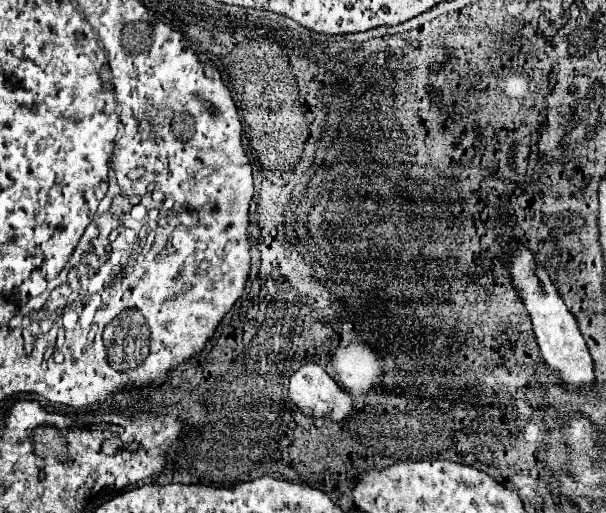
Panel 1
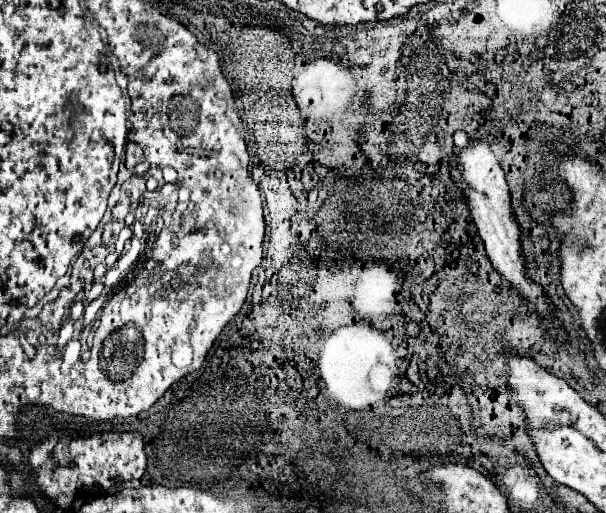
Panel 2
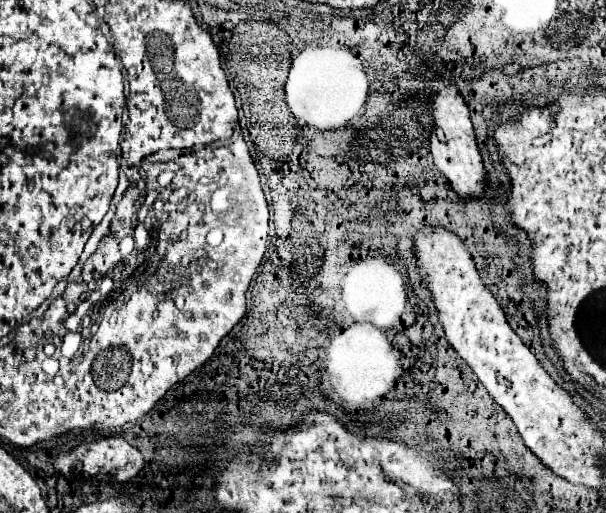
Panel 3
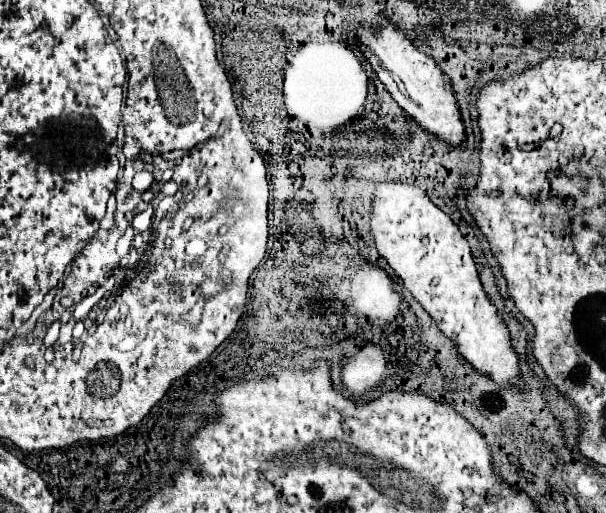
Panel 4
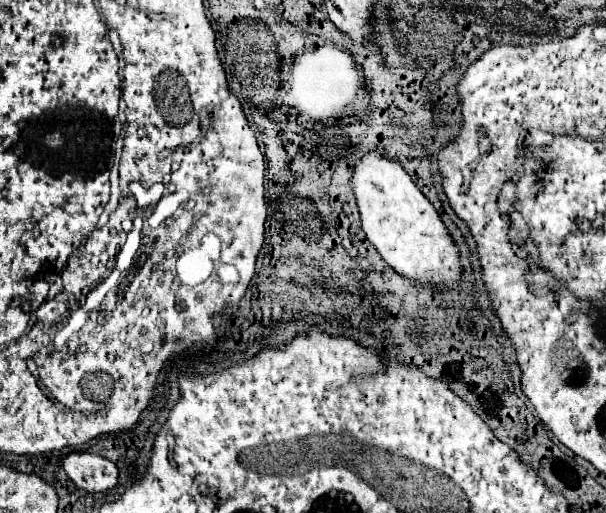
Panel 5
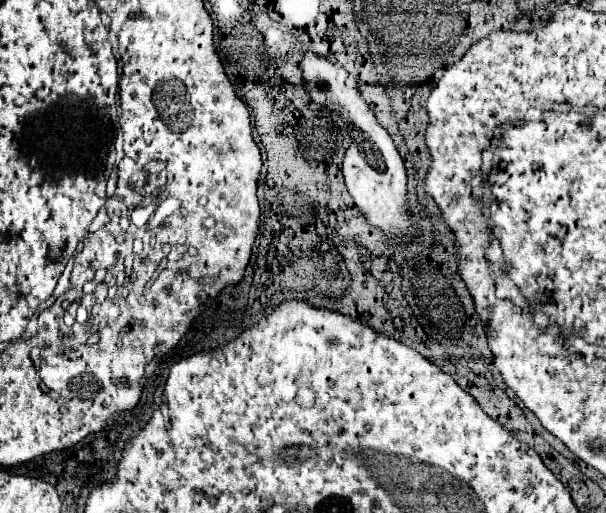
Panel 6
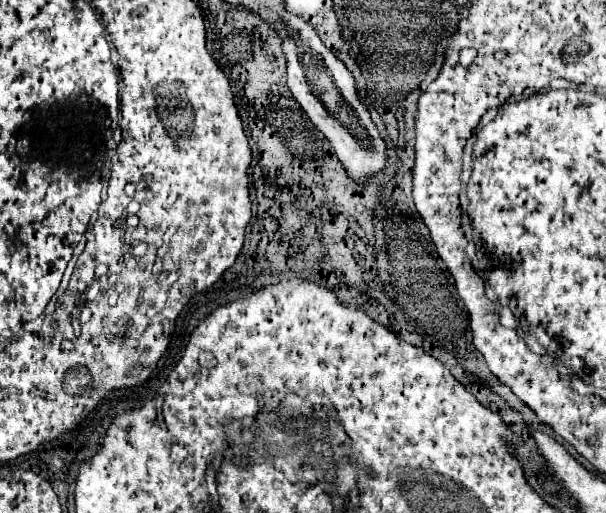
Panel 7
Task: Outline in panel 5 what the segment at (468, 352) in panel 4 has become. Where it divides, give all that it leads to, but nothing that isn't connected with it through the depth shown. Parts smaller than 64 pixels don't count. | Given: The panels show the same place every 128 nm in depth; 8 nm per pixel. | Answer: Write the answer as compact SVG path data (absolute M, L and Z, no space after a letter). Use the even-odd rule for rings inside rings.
M370 150L354 164L350 184L356 196L366 238L396 272L412 278L418 286L448 284L454 288L458 284L458 248L454 246L434 206L416 188L398 160L378 150Z

